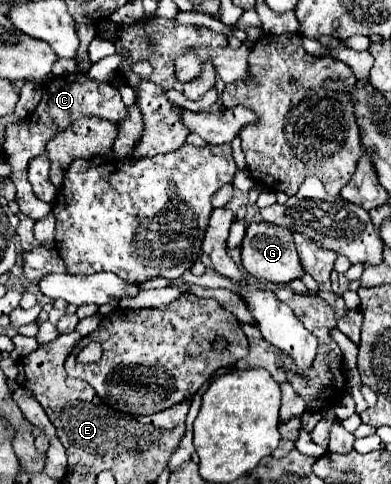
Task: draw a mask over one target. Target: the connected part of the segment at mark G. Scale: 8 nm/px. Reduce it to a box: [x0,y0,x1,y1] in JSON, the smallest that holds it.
[242,223,304,285]

